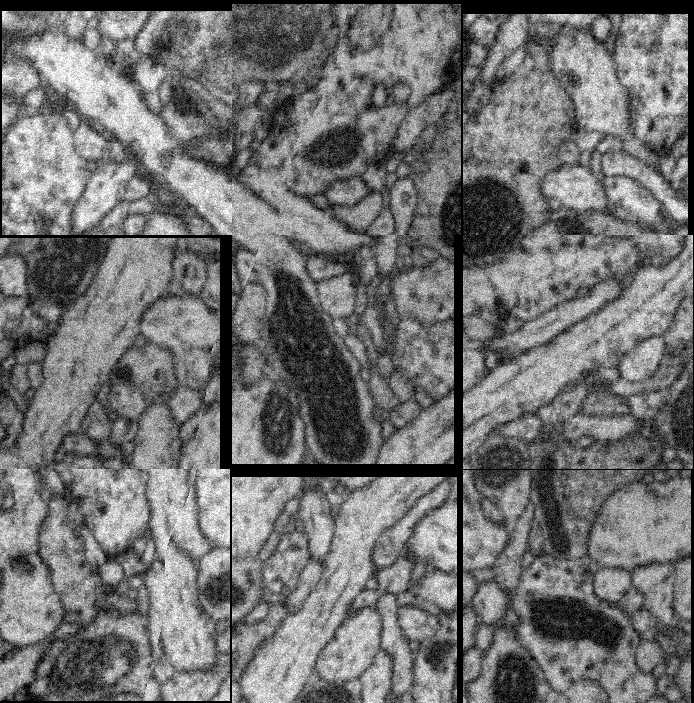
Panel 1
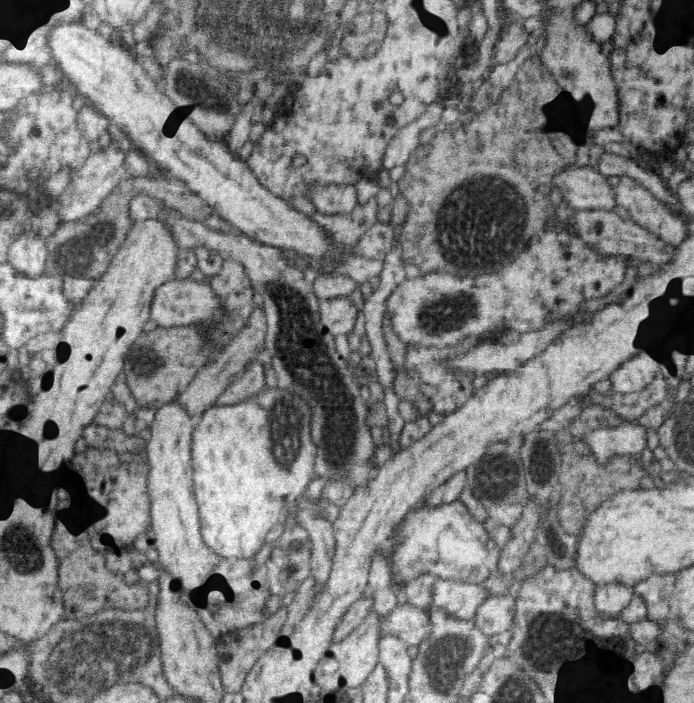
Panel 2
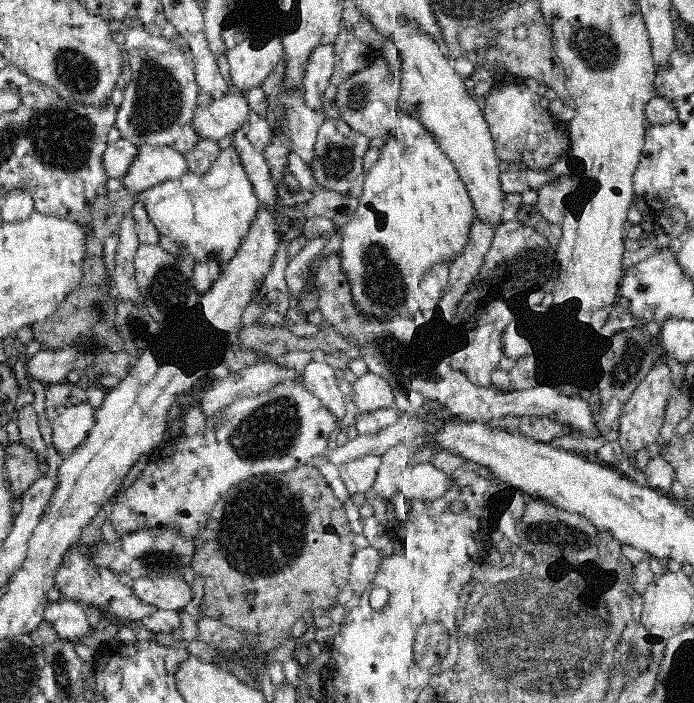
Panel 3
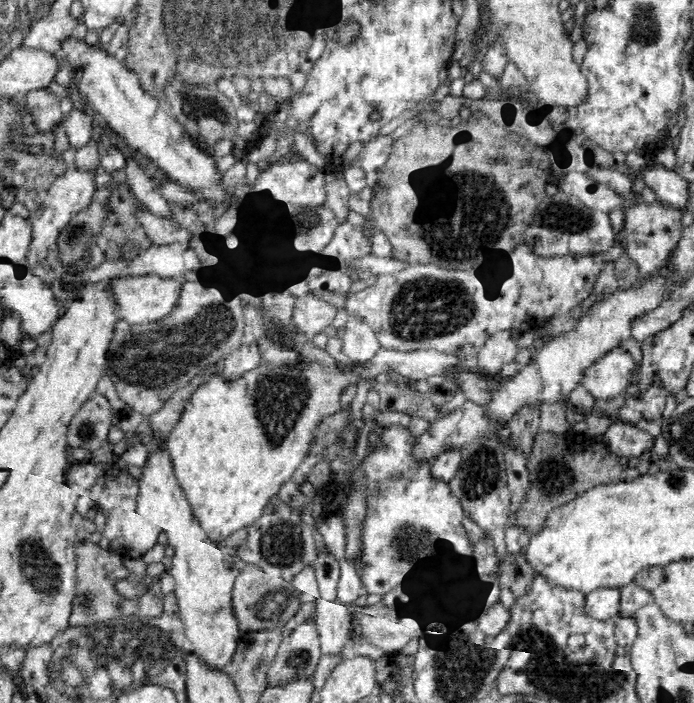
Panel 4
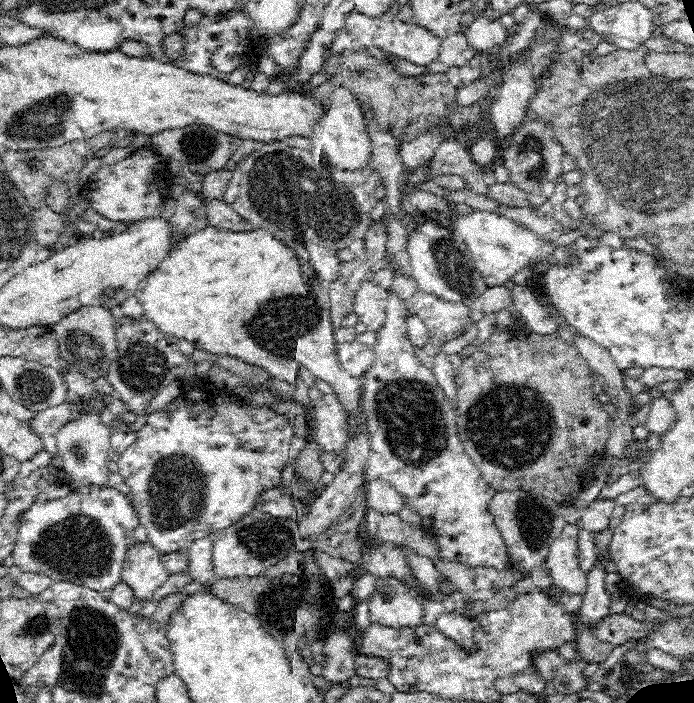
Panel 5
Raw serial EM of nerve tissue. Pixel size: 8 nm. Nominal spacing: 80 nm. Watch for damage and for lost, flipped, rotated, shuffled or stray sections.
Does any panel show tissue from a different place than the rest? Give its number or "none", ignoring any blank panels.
none

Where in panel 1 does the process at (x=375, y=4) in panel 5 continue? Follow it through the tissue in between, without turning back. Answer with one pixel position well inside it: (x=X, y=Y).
(x=9, y=276)

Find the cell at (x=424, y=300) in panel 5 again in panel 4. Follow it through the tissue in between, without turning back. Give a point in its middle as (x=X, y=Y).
(x=351, y=242)

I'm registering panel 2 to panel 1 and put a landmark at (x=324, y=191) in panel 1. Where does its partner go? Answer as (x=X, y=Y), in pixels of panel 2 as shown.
(x=323, y=200)

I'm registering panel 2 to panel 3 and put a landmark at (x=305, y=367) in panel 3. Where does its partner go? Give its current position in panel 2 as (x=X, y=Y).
(x=388, y=362)

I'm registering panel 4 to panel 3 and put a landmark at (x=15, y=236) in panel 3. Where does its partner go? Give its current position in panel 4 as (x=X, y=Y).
(x=611, y=571)

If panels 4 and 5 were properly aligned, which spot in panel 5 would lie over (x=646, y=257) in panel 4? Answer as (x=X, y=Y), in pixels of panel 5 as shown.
(x=520, y=616)

